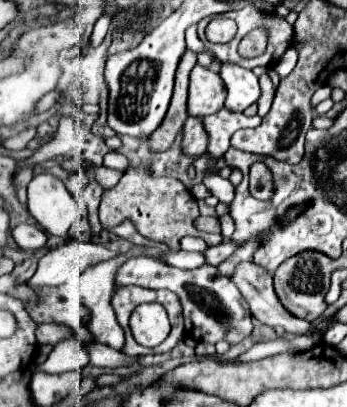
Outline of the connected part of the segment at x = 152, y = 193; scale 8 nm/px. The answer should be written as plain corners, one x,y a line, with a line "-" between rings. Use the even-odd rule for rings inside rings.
129,167
121,181
103,193
101,199
101,207
99,207
99,219
101,225
105,229
111,229
115,225
119,225
121,221
129,219
135,229
153,241
165,243
171,251
179,251
179,241
185,235
199,235
207,245
219,245
223,241
221,235
211,235
211,233
201,233
193,227
193,221
199,217
199,209
197,209
197,201
191,195
191,191
175,179
155,179
151,177
149,169
137,169
137,167

